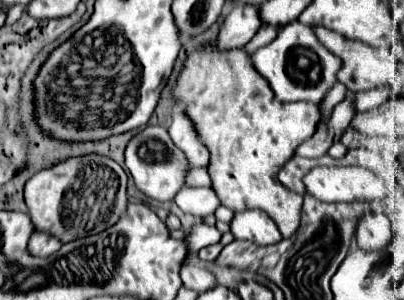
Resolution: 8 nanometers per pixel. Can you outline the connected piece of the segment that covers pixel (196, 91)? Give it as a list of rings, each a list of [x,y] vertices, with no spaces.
[[[211,42],[189,56],[173,96],[187,104],[185,112],[195,122],[203,144],[211,152],[211,186],[221,204],[233,212],[249,208],[267,212],[279,226],[283,238],[297,232],[303,196],[299,194],[299,200],[293,200],[293,192],[275,176],[295,150],[315,134],[321,120],[319,106],[313,102],[279,102],[267,80],[255,72],[249,56],[241,48],[217,52],[211,48]]]

